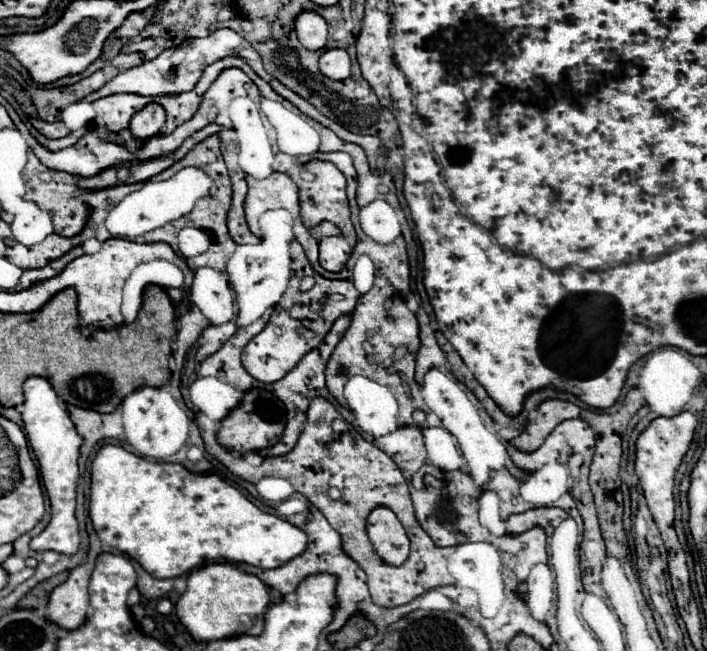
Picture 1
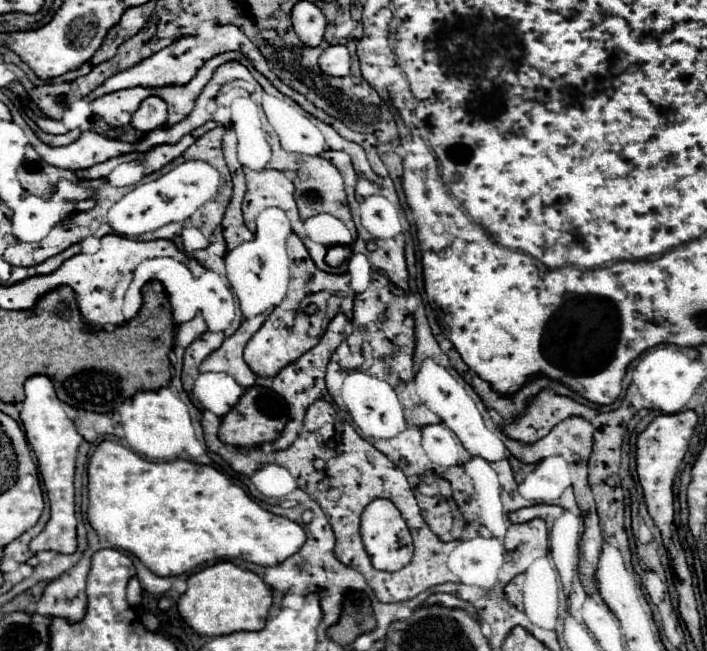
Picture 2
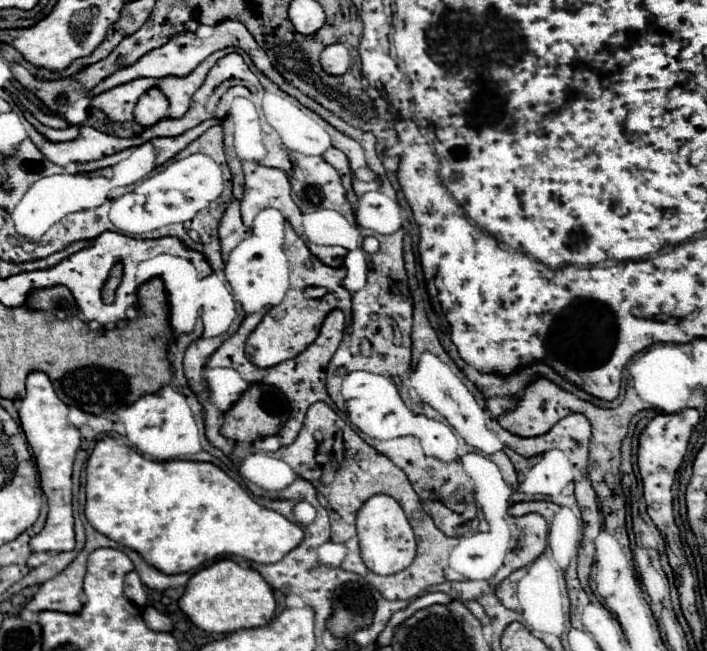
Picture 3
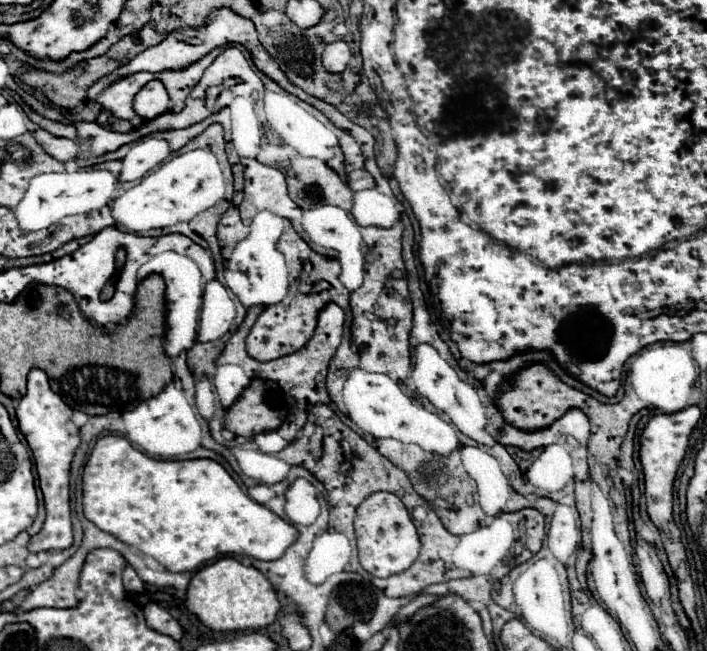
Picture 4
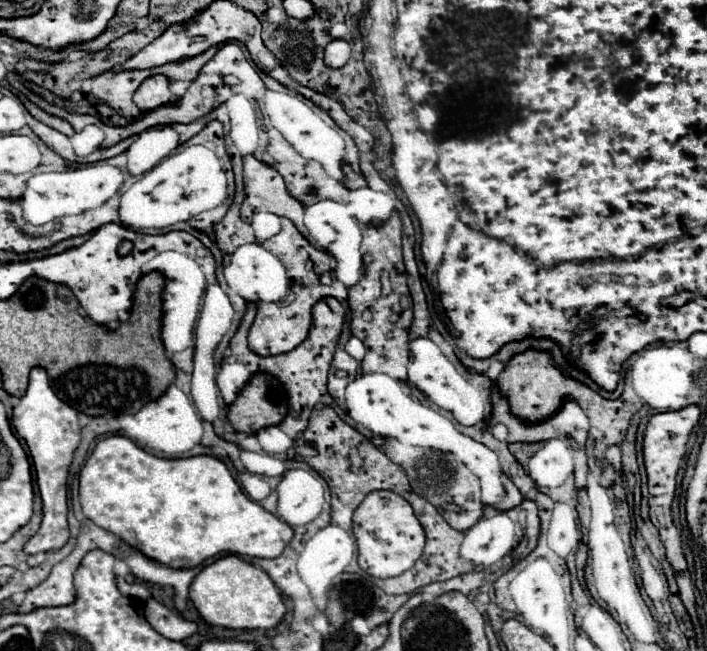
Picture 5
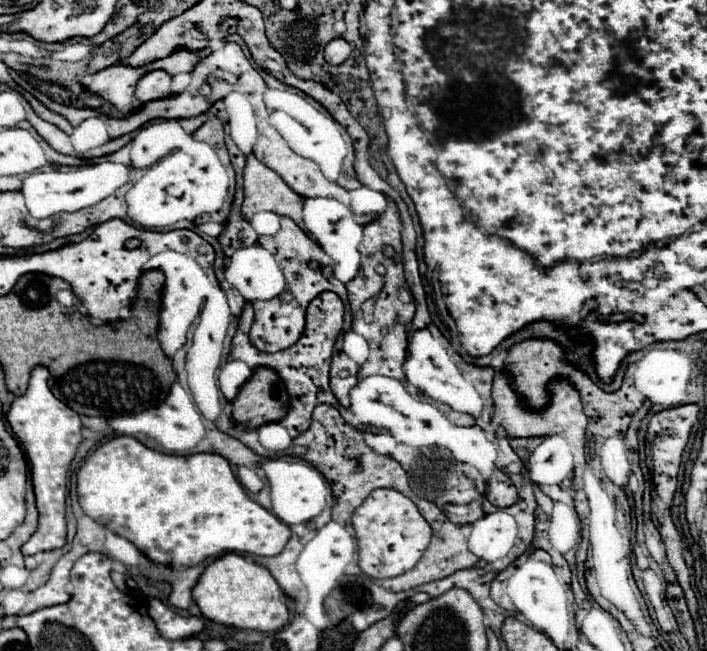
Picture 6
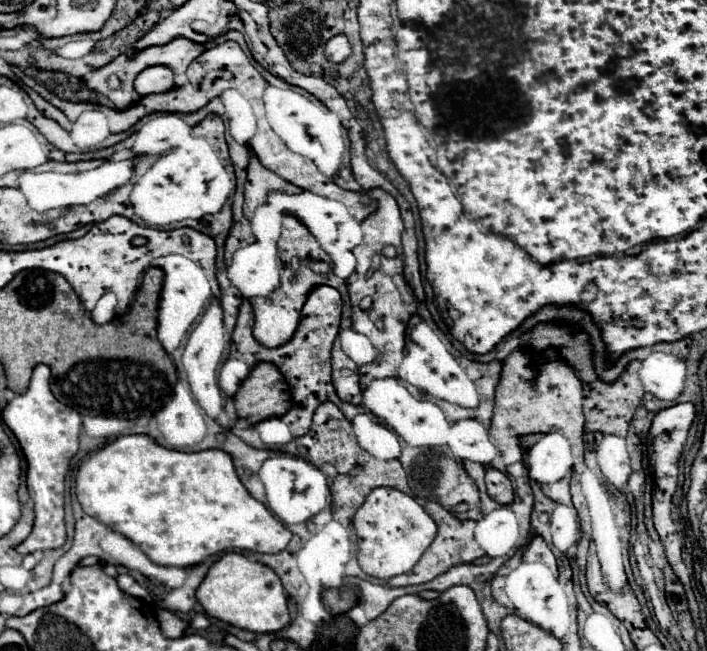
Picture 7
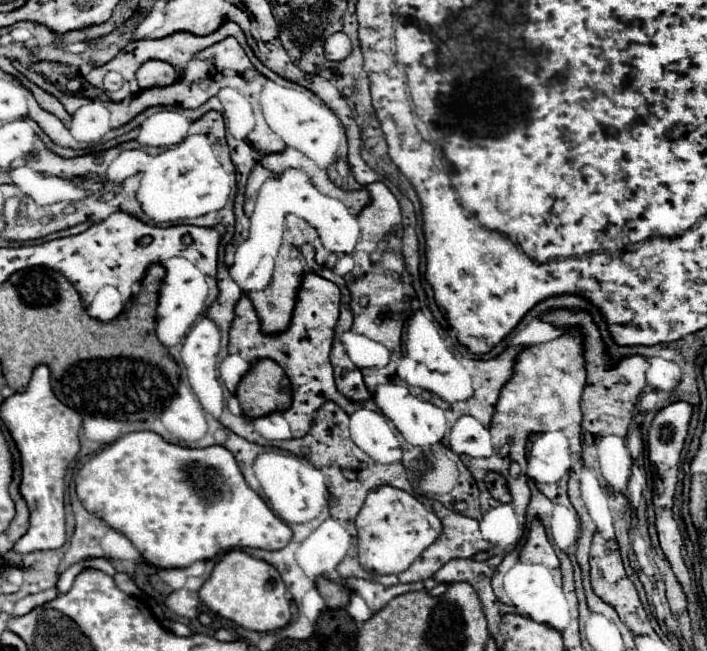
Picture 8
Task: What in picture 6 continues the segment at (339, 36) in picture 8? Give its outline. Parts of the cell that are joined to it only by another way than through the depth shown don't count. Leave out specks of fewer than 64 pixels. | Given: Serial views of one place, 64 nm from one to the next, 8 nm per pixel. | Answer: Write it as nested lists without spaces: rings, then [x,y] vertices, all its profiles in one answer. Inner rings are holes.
[[[334,38],[330,44],[326,44],[326,62],[328,64],[342,64],[352,54],[352,46],[344,38]]]

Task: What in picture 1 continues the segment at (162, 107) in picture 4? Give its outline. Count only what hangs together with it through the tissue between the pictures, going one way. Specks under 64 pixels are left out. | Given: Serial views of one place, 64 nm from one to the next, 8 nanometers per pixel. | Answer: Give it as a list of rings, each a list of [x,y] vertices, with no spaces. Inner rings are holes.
[[[152,102],[148,106],[144,106],[140,112],[136,112],[130,120],[130,130],[134,134],[134,138],[146,140],[150,136],[156,136],[162,132],[162,126],[166,122],[166,112],[160,104]]]

